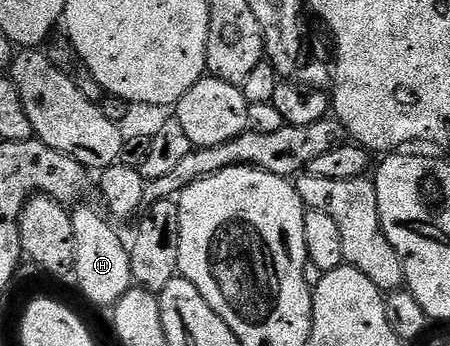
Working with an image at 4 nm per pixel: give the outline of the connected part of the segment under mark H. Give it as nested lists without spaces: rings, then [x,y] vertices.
[[[77,206],[71,212],[74,237],[76,238],[74,276],[76,275],[76,283],[80,286],[81,293],[94,306],[111,309],[134,286],[128,247],[125,240],[124,243],[120,240],[119,233],[111,227],[113,224],[103,214],[100,216],[98,212],[91,211],[90,208],[84,206]]]

